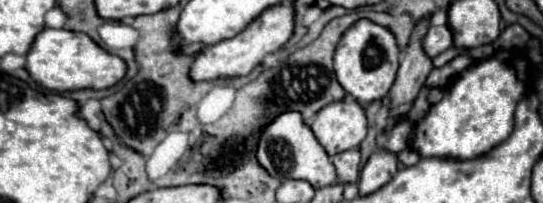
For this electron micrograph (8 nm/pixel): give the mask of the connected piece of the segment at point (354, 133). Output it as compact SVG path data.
M345 96L344 99L337 102L331 102L329 106L325 106L323 110L319 110L315 122L313 122L313 134L317 136L317 140L323 144L323 148L327 150L329 156L335 156L339 152L357 148L365 136L367 136L367 118L365 118L365 110L352 96Z

